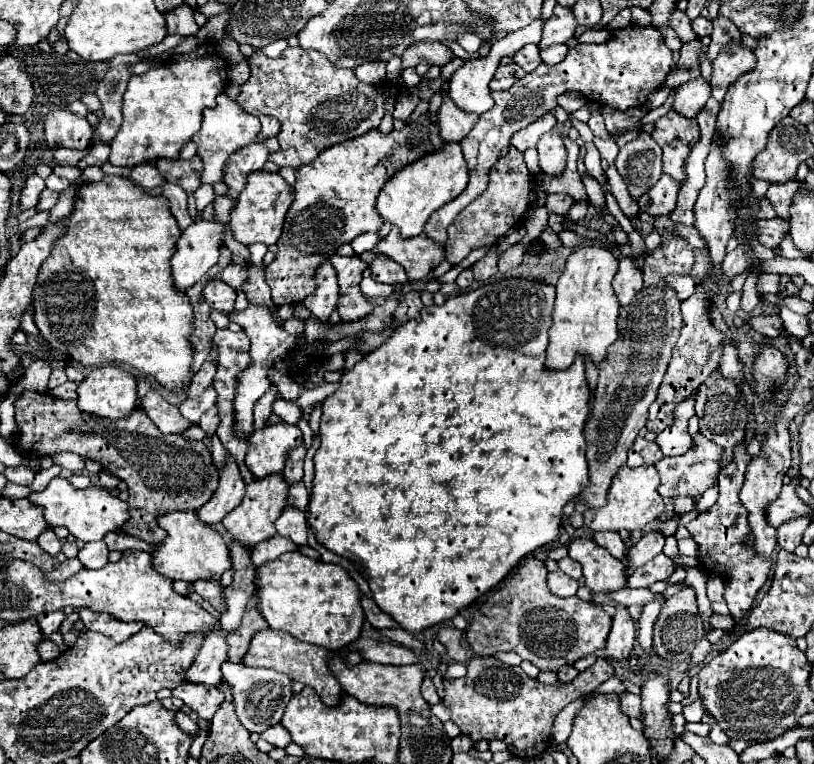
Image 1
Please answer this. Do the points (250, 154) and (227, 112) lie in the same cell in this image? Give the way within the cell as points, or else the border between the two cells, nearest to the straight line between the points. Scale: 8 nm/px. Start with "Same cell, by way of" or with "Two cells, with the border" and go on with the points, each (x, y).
Two cells, with the border (223, 180), (223, 169), (228, 158), (236, 150), (257, 140)

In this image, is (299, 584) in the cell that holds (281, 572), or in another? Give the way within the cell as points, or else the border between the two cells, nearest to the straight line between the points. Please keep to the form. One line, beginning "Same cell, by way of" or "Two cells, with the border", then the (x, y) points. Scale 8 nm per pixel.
Same cell, by way of (289, 579)

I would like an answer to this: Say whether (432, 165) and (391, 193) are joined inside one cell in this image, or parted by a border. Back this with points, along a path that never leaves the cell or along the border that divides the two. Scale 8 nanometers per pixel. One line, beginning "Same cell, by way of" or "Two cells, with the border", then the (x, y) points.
Same cell, by way of (413, 187)

